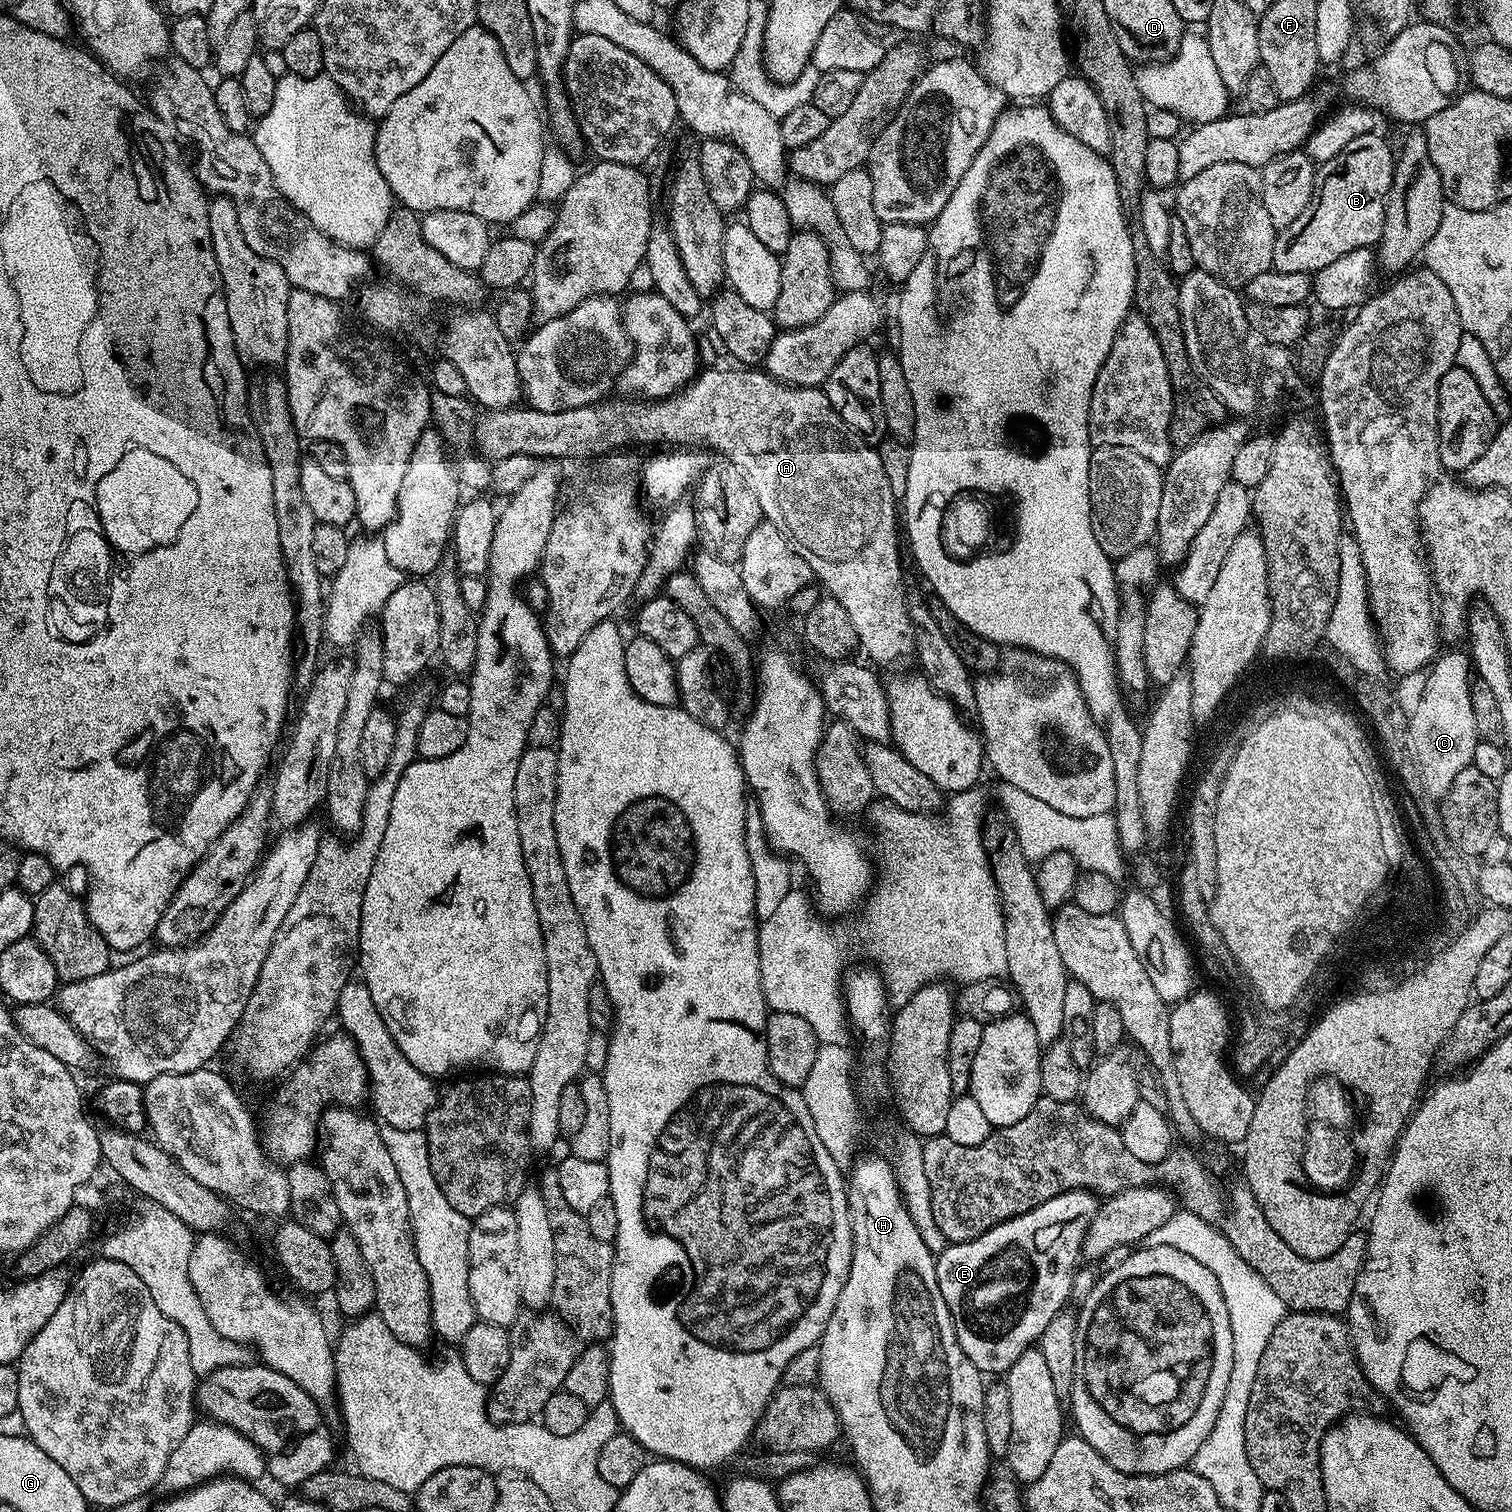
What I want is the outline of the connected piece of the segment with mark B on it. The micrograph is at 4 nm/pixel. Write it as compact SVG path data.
M1369 134L1362 138L1354 138L1349 142L1342 154L1330 158L1319 165L1316 174L1316 188L1312 191L1310 202L1288 228L1277 235L1274 242L1273 269L1277 272L1307 272L1314 274L1334 258L1342 258L1342 254L1350 254L1350 250L1372 248L1379 245L1382 226L1384 225L1384 206L1388 202L1388 191L1392 188L1392 175L1396 169L1394 148L1377 134Z

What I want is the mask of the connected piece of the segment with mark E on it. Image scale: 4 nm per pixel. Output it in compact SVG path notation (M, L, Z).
M1083 1190L1079 1192L1063 1192L1054 1198L1050 1198L1050 1202L1042 1202L1042 1206L1038 1206L1026 1214L1018 1214L1014 1218L1003 1220L998 1226L994 1226L988 1232L983 1232L978 1238L967 1240L961 1244L949 1243L944 1251L936 1256L938 1290L942 1291L943 1301L946 1302L947 1308L952 1314L952 1321L954 1322L955 1334L959 1345L962 1347L962 1352L966 1354L970 1362L974 1363L975 1368L982 1374L1000 1373L1001 1375L1007 1373L1010 1366L1039 1341L1042 1331L1046 1330L1046 1327L1049 1326L1051 1319L1054 1318L1054 1314L1065 1309L1067 1305L1065 1303L1069 1303L1071 1299L1073 1276L1082 1260L1086 1230L1094 1218L1097 1207L1097 1197L1091 1192Z

